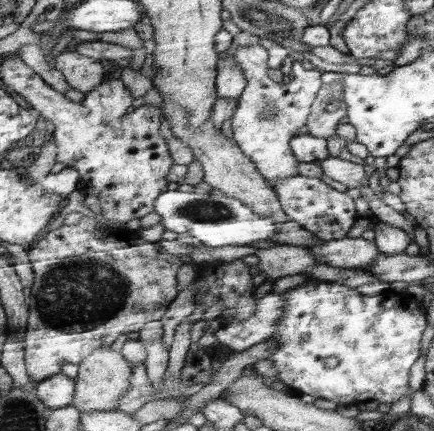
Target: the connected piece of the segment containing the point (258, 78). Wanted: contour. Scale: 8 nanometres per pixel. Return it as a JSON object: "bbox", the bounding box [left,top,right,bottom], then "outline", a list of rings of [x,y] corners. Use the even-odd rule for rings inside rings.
{"bbox":[221,45,323,187],"outline":[[[247,45],[247,47],[229,46],[229,50],[221,53],[221,59],[233,59],[235,65],[241,69],[246,81],[245,89],[238,98],[233,115],[231,116],[231,127],[233,129],[233,142],[250,156],[264,176],[267,183],[273,187],[277,182],[298,174],[300,160],[292,152],[291,142],[297,138],[297,131],[308,123],[307,117],[312,103],[320,91],[323,74],[316,68],[307,64],[299,68],[300,78],[290,82],[288,85],[277,83],[267,76],[268,52],[265,47],[258,45]],[[267,108],[275,108],[276,111],[262,117]]]}

